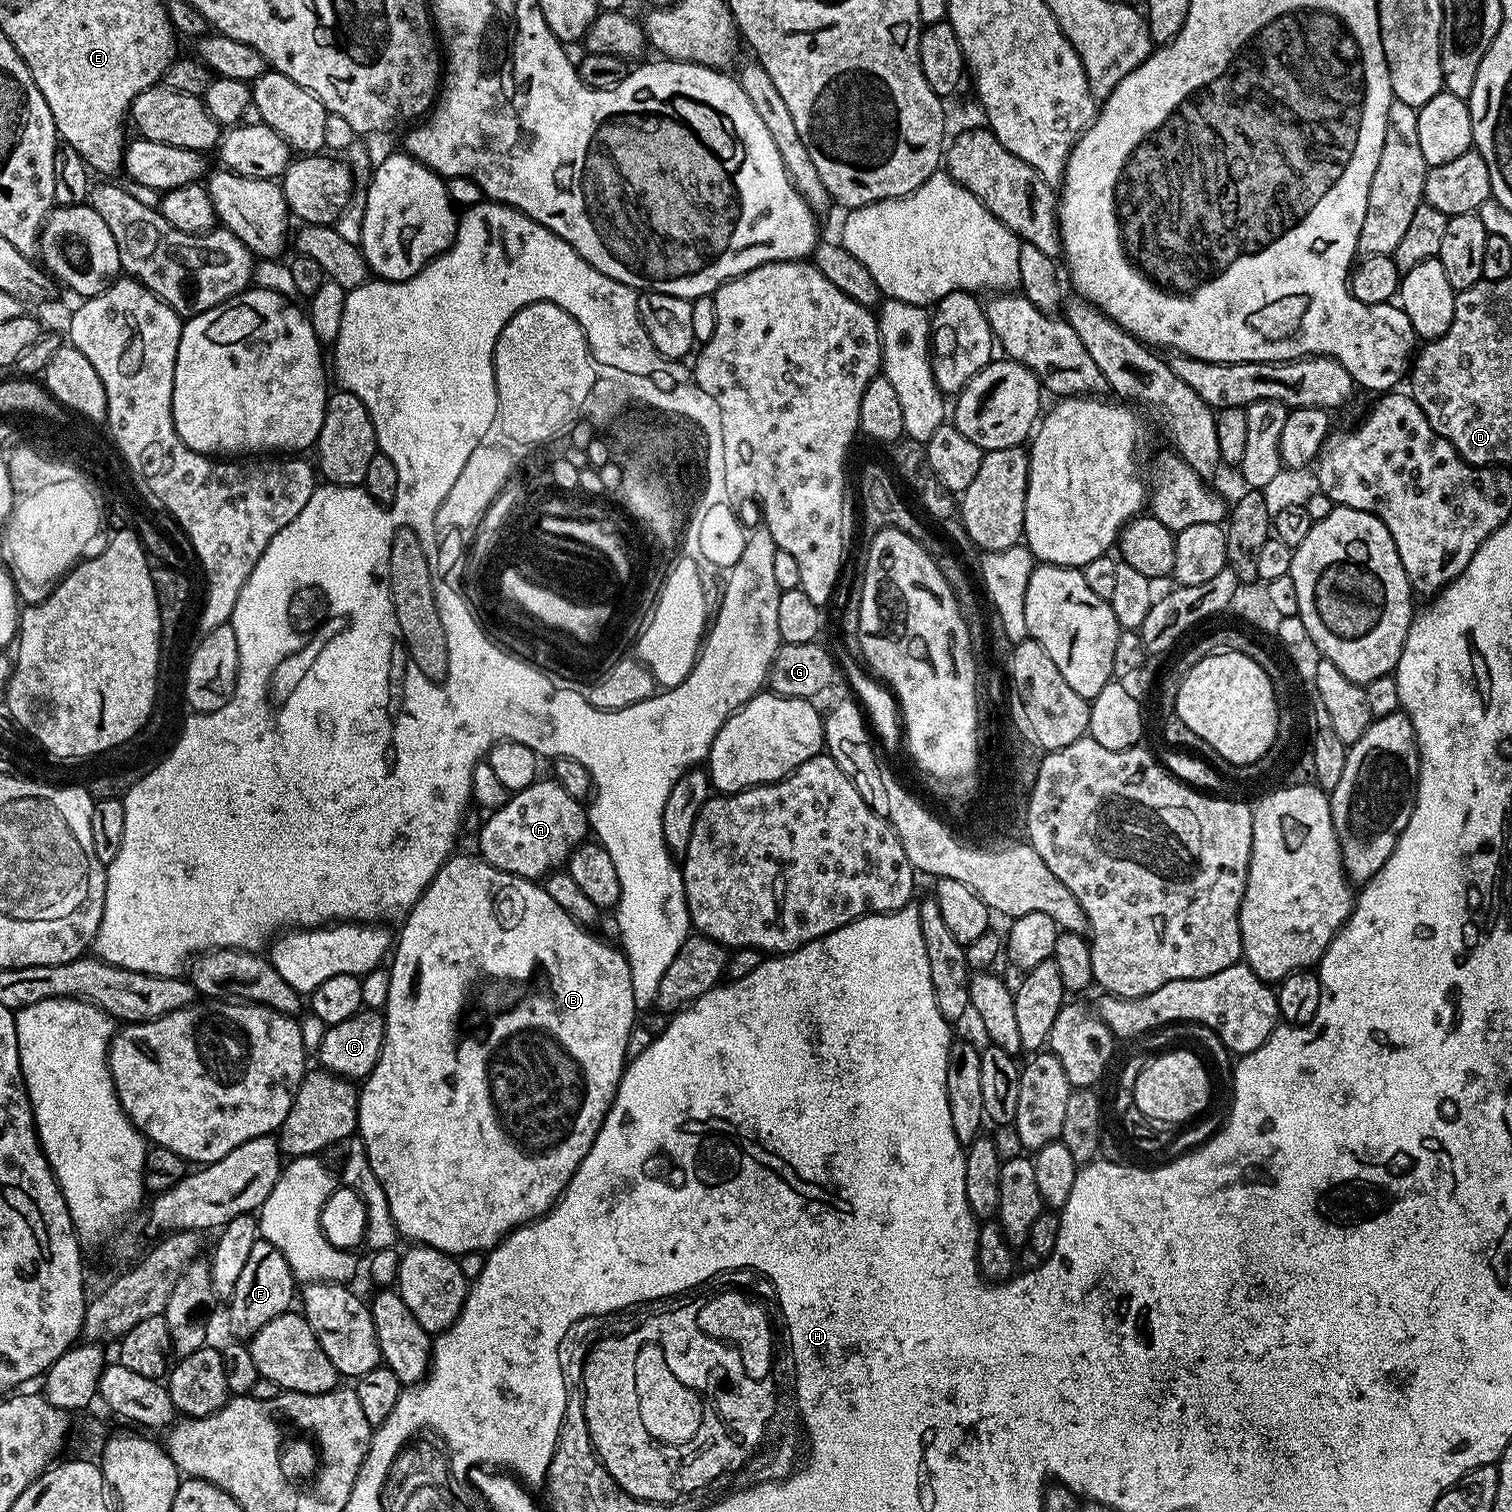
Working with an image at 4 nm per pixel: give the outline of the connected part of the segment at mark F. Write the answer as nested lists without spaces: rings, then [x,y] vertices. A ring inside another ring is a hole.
[[[259,1238],[251,1247],[250,1258],[238,1277],[237,1286],[231,1299],[227,1301],[228,1324],[232,1327],[233,1337],[250,1338],[270,1322],[270,1318],[278,1318],[278,1314],[289,1311],[293,1307],[292,1295],[298,1292],[298,1281],[292,1277],[286,1258],[282,1258],[282,1250],[263,1238]]]

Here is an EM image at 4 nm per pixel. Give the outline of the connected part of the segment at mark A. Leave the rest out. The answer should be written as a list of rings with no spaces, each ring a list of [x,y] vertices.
[[[538,778],[526,790],[511,793],[506,806],[495,809],[480,828],[479,855],[490,866],[506,870],[506,874],[539,881],[550,870],[567,865],[576,845],[589,835],[587,807],[574,794],[562,790],[555,778]]]

